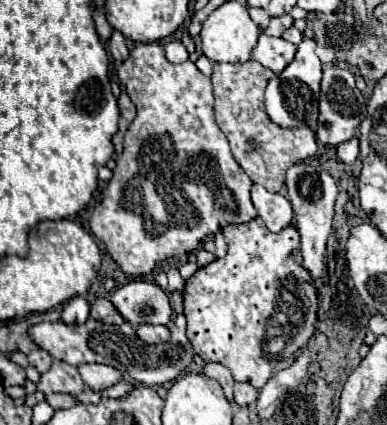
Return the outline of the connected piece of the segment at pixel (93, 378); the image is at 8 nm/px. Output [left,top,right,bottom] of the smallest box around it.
[79,364,121,392]

